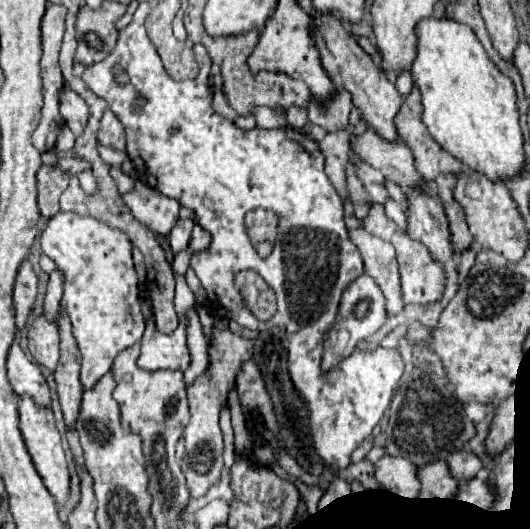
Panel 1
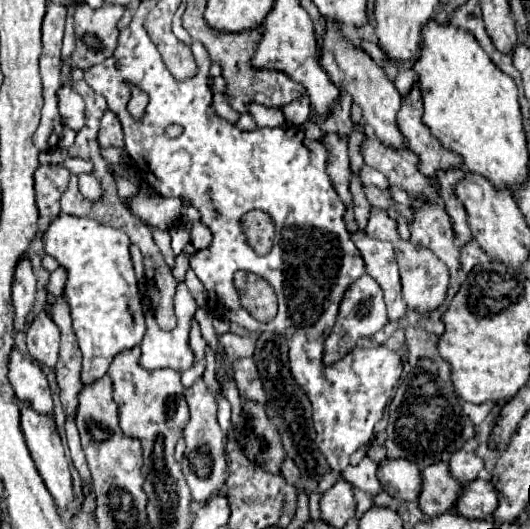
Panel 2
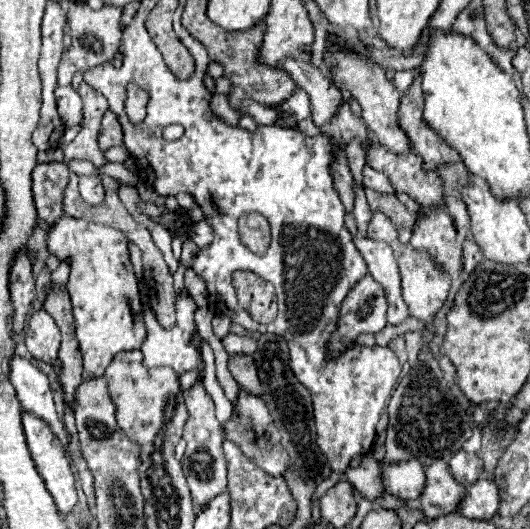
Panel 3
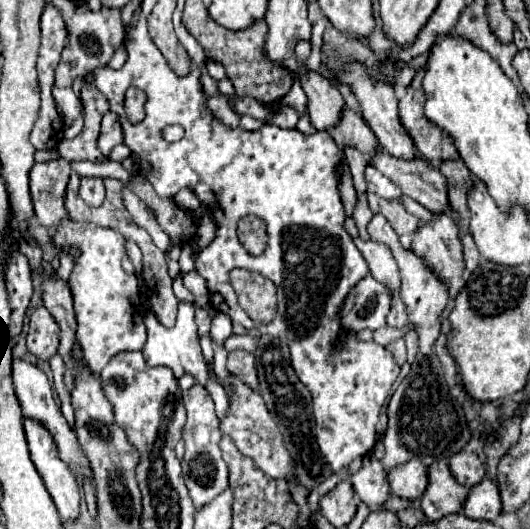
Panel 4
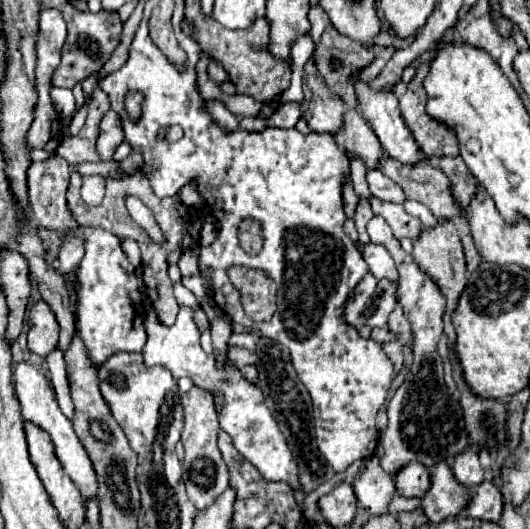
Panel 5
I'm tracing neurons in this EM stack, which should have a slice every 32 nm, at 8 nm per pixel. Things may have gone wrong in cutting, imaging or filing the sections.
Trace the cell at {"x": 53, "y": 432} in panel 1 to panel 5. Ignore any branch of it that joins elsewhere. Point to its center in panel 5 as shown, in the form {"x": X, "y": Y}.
{"x": 71, "y": 510}

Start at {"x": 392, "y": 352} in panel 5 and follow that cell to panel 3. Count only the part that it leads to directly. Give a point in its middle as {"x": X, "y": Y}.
{"x": 398, "y": 347}

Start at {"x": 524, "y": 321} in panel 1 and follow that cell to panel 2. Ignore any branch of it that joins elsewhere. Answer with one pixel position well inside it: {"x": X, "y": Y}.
{"x": 488, "y": 328}

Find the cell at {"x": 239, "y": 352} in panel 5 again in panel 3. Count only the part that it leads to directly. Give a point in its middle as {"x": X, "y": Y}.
{"x": 243, "y": 368}

